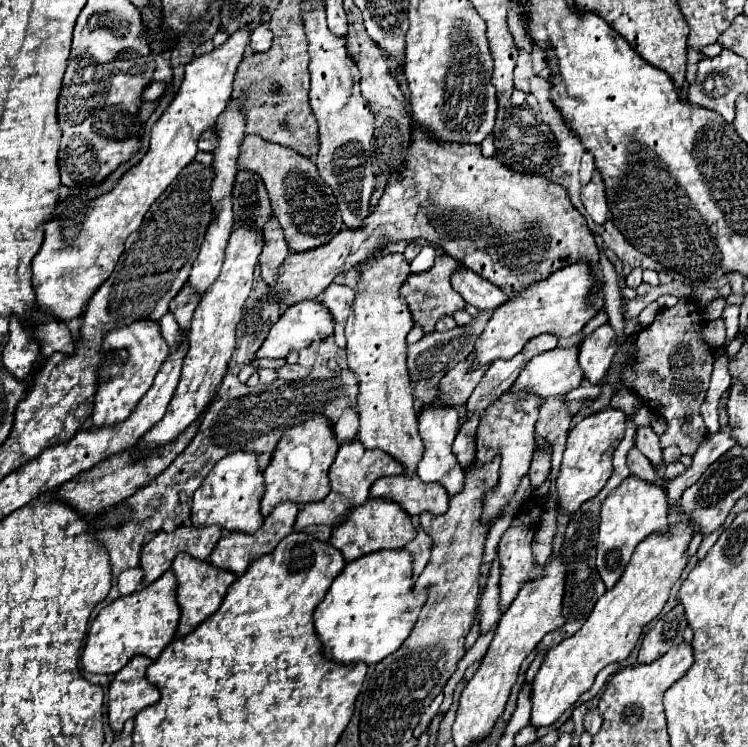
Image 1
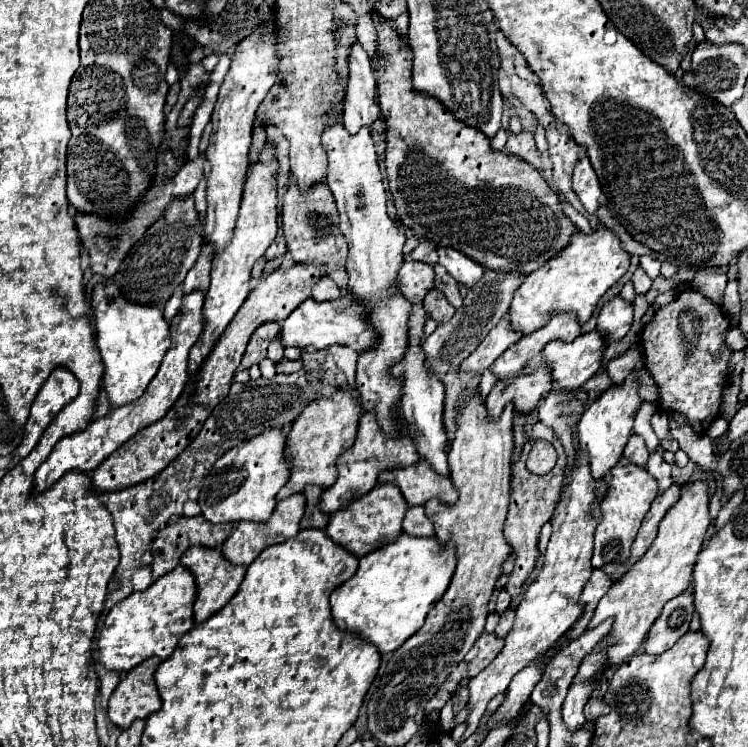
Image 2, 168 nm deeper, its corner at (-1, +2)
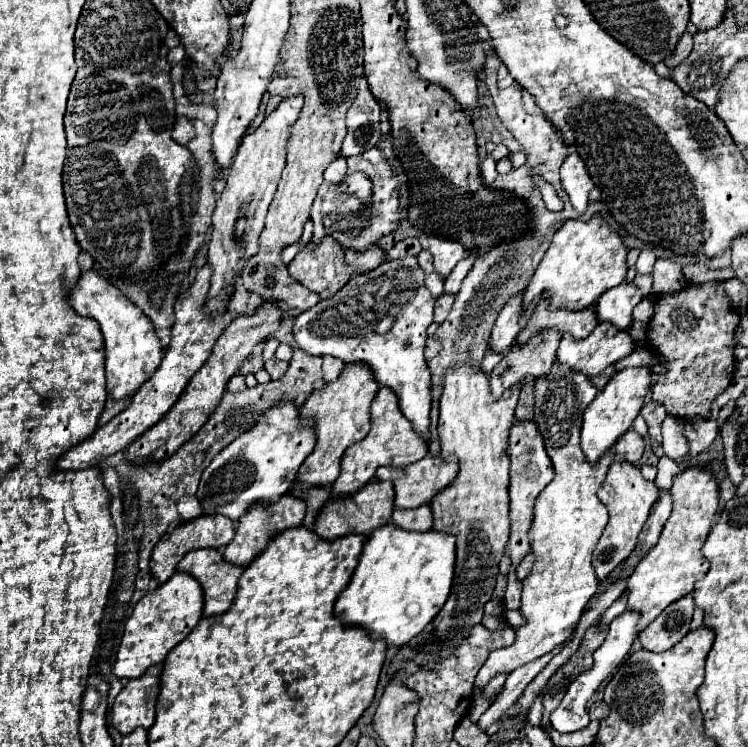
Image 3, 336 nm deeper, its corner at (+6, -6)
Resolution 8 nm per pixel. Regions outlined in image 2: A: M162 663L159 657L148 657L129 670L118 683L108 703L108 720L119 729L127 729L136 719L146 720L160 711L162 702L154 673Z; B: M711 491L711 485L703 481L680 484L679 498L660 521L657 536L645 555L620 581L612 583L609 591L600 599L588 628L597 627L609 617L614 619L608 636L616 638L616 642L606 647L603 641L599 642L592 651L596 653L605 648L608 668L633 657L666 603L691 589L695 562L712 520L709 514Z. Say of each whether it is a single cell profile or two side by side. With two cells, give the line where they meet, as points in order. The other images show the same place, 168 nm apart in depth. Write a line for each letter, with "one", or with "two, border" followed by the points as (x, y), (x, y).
A: one
B: one

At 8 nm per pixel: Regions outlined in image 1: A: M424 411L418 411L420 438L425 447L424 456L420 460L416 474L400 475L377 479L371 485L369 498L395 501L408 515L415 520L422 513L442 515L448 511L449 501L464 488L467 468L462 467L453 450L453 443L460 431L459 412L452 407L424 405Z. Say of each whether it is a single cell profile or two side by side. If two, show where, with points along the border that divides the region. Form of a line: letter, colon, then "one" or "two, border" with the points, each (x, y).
A: two, border (416, 473), (425, 482), (437, 482), (450, 498)

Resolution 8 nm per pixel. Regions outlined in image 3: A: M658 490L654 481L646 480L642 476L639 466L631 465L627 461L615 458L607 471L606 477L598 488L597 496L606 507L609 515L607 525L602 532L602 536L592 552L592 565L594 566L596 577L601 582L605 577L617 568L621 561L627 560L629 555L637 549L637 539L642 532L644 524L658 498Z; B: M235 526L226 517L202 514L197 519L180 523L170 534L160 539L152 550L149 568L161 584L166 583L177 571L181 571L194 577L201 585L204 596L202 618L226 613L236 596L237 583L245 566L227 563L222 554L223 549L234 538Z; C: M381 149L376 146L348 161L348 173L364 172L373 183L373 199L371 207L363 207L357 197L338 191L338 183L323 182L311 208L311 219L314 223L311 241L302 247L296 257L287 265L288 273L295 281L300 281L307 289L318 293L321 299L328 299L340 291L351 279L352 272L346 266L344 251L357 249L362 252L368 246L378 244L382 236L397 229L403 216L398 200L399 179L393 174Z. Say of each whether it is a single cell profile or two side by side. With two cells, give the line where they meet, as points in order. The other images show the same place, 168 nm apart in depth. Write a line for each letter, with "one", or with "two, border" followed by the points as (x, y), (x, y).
A: one
B: two, border (221, 553), (213, 548), (194, 548), (177, 563), (177, 570)
C: two, border (311, 241), (315, 242), (324, 235), (330, 235), (344, 250)

